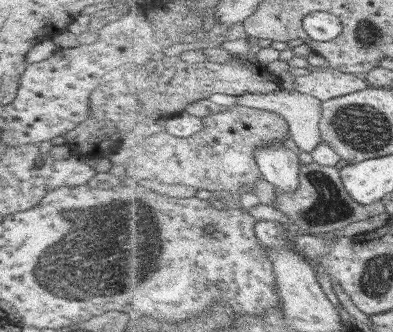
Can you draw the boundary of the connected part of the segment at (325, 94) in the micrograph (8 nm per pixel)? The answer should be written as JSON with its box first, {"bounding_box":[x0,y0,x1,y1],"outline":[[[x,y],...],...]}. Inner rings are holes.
{"bounding_box":[293,69,371,102],"outline":[[[315,69],[308,75],[294,78],[293,89],[309,94],[325,102],[356,91],[366,90],[371,85],[353,73],[344,73],[339,69]]]}

